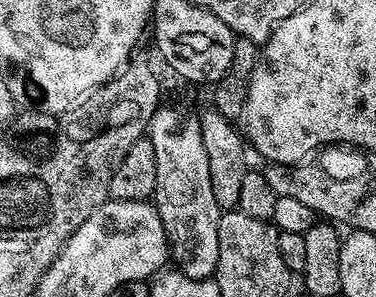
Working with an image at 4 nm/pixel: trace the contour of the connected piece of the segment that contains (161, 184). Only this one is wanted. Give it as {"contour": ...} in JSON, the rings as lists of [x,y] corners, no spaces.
{"contour":[[[159,107],[150,120],[148,136],[156,151],[156,187],[152,204],[160,215],[164,231],[169,237],[169,256],[176,263],[177,272],[183,273],[197,281],[213,278],[218,271],[220,259],[220,239],[218,238],[218,221],[222,218],[216,195],[212,191],[212,171],[208,167],[208,151],[204,151],[202,122],[197,116],[189,117],[182,109]]]}

